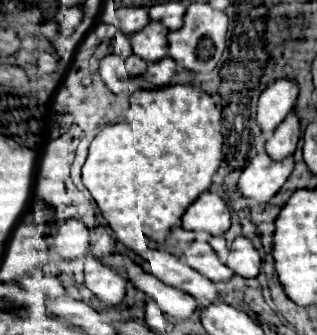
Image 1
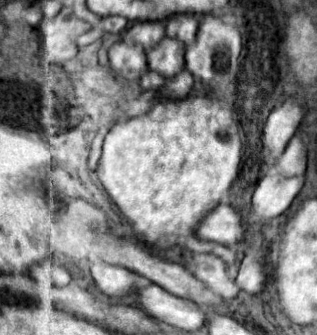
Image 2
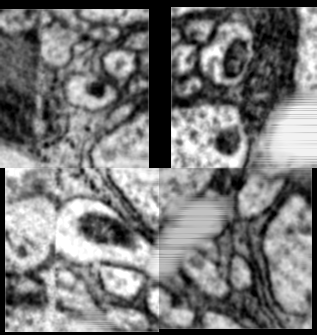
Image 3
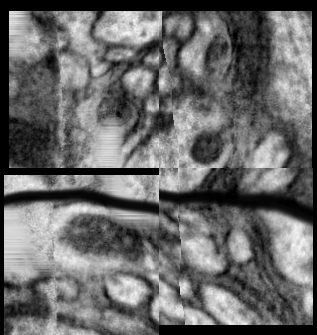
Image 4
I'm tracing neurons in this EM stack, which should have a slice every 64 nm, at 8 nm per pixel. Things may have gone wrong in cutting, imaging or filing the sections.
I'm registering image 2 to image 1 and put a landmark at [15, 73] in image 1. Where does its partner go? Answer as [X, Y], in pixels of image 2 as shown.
[0, 57]

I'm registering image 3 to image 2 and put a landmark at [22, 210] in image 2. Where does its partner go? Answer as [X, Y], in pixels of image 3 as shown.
[27, 217]

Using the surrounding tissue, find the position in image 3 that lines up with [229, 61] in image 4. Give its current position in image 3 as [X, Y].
[250, 57]

